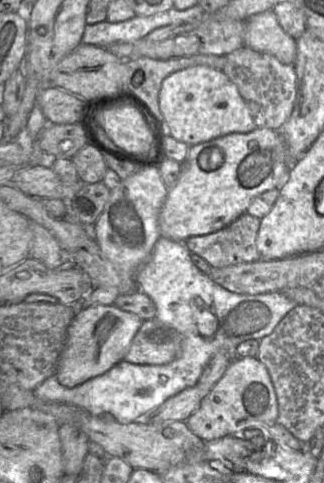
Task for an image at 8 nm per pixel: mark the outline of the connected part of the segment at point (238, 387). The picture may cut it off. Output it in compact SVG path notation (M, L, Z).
M257 357L232 361L225 374L186 420L189 429L204 442L227 435L244 435L247 427L263 427L270 438L285 449L306 451L306 444L294 437L280 422L276 392L266 366Z

